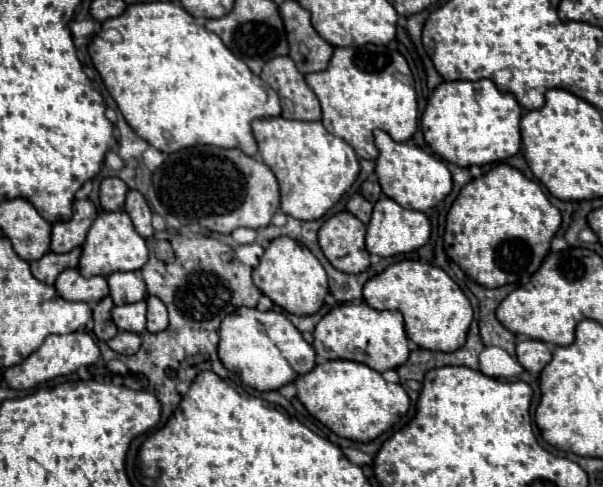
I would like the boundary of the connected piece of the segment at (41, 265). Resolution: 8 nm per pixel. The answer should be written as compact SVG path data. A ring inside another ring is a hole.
M80 247L72 249L70 253L62 253L62 255L58 255L58 253L46 253L46 255L42 255L38 261L32 261L32 263L30 263L32 275L34 275L36 279L40 279L42 283L46 283L46 285L54 285L56 277L58 277L64 269L68 269L68 267L78 267L80 253L82 253Z

